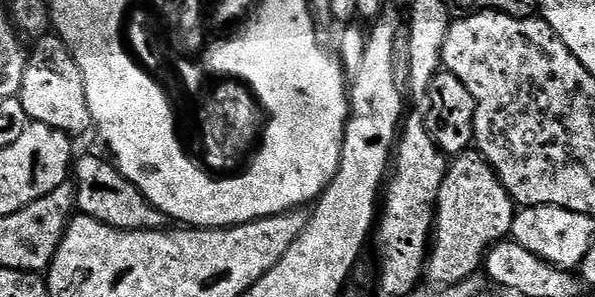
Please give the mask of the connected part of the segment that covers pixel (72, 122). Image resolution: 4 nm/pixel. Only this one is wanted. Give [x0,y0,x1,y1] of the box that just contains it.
[19,35,93,135]

